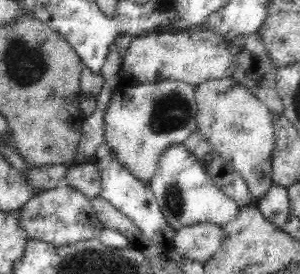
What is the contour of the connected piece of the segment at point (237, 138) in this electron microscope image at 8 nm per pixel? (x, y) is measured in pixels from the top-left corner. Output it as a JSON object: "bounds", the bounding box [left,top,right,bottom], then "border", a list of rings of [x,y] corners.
{"bounds":[196,77,275,202],"border":[[[233,77],[213,79],[196,86],[196,123],[198,131],[247,184],[252,200],[258,202],[273,185],[272,158],[275,129],[270,107]]]}

